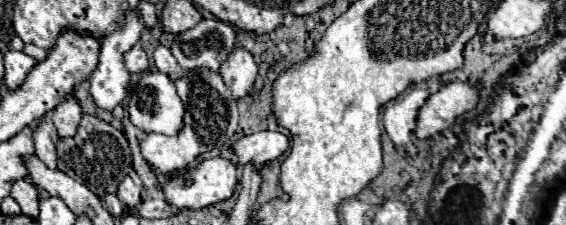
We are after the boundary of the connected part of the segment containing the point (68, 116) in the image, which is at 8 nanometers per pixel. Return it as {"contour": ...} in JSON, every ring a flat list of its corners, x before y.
{"contour":[[68,95,66,101,62,101,52,111,52,121,54,121,60,137,72,137,78,129,80,119,82,119,82,109,80,109,80,103,72,95]]}

